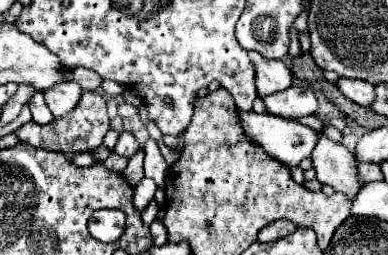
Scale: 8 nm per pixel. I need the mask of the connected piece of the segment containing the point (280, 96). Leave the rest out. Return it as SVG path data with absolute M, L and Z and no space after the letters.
M289 87L289 89L277 91L271 97L265 97L263 103L271 115L285 117L285 119L315 115L319 109L315 91L305 87Z

